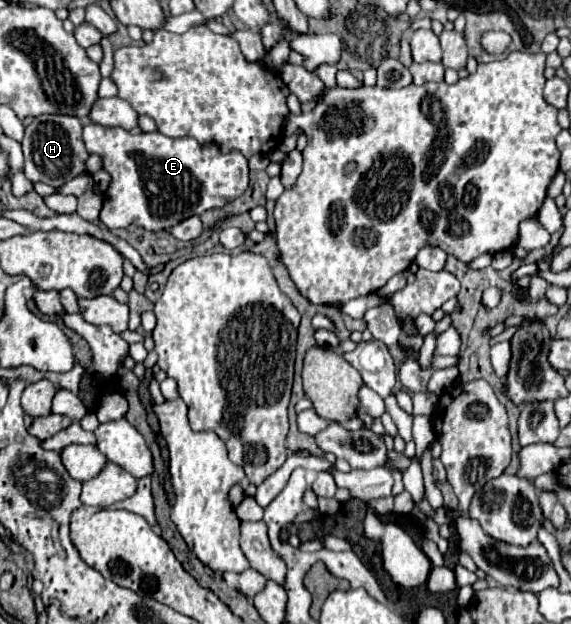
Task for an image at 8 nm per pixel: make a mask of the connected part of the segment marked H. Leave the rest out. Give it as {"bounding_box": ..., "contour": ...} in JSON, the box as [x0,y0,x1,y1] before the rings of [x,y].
{"bounding_box":[23,115,89,187],"contour":[[[39,115],[25,127],[23,153],[25,153],[25,177],[33,183],[41,181],[51,187],[61,187],[65,181],[85,173],[85,161],[89,153],[85,151],[81,139],[81,121],[75,115]]]}

